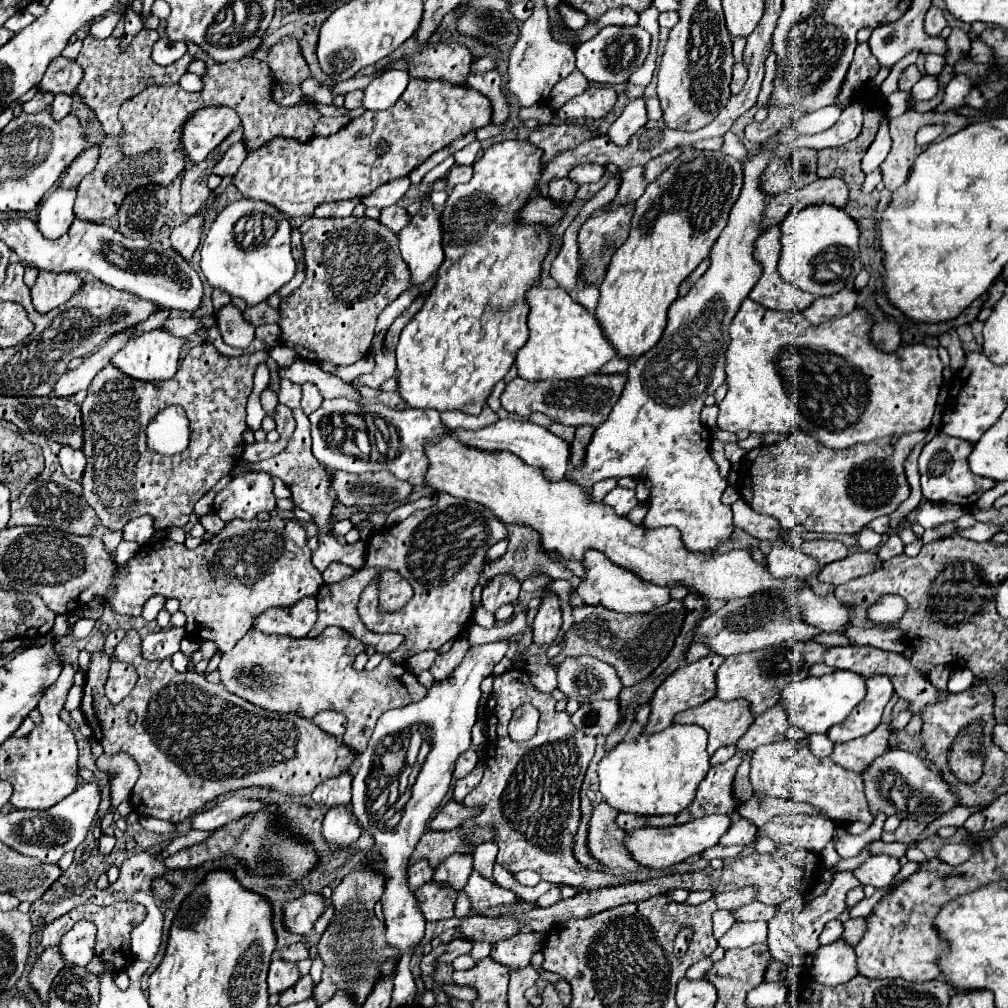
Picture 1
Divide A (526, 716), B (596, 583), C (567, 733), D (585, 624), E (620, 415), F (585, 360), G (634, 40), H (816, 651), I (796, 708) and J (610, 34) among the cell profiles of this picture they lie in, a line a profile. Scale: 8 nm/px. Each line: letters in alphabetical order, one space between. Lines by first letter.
A
B
C
D
E
F
G J
H
I

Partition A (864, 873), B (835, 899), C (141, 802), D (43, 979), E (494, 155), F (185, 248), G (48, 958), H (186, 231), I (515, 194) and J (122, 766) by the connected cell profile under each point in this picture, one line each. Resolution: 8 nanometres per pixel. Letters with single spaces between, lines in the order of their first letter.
A
B
C
D G
E I
F H
J

